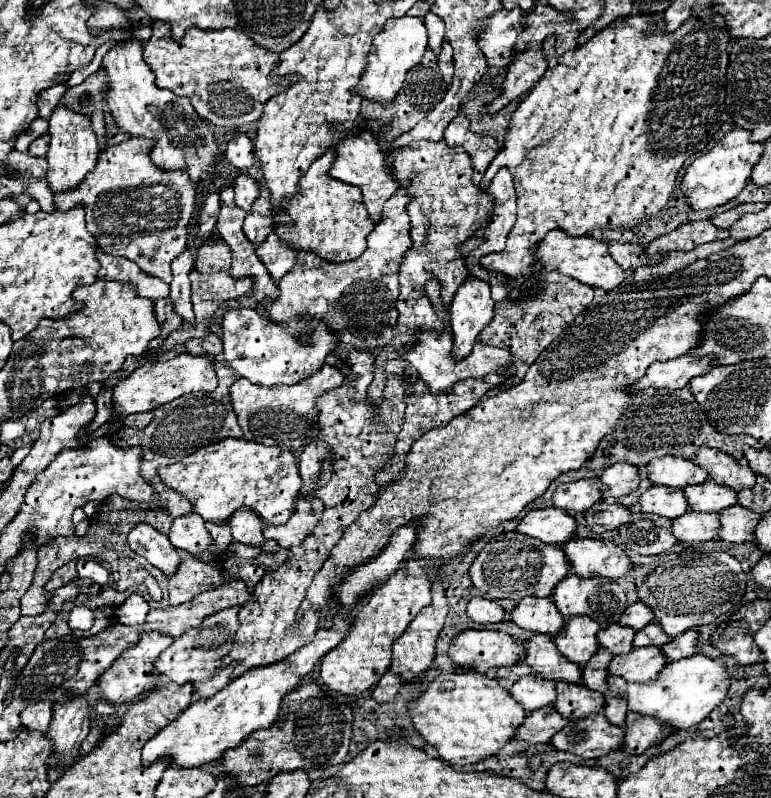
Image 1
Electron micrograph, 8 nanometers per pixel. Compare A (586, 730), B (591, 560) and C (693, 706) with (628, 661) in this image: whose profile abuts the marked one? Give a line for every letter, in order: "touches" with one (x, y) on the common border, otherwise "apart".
A: apart
B: apart
C: touches (651, 680)

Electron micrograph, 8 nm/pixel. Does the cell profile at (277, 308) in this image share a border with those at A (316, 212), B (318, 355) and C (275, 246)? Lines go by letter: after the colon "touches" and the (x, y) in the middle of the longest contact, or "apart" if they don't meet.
A: touches (343, 262)
B: touches (275, 320)
C: touches (291, 270)

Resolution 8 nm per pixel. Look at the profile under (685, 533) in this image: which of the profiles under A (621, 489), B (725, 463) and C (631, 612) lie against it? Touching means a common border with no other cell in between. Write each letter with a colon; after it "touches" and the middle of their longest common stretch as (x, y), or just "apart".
A: apart
B: apart
C: apart

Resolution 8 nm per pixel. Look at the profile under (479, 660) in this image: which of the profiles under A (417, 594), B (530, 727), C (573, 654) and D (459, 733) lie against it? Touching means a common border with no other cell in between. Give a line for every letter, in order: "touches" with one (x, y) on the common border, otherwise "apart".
A: apart
B: apart
C: apart
D: touches (477, 671)

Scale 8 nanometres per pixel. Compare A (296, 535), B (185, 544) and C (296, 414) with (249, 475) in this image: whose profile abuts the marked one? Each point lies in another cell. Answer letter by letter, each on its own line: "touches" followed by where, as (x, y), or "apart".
A: touches (289, 516)
B: touches (198, 514)
C: touches (271, 445)

